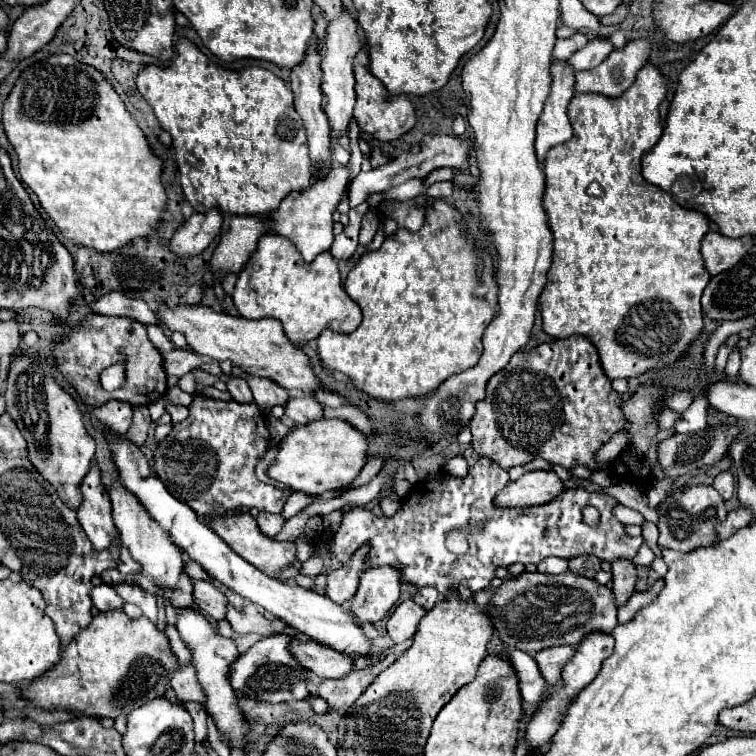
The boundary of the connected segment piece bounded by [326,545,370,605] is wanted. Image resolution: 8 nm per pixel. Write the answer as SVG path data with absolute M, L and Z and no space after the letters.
M370 545L360 547L358 551L354 551L354 555L350 557L348 563L344 563L342 567L334 569L328 575L328 583L326 583L326 595L334 601L334 603L344 603L346 599L354 597L358 583L360 583L360 575L366 569L366 557L368 557Z

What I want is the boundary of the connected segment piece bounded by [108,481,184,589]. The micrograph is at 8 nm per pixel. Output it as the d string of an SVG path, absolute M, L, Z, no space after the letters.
M120 481L112 483L108 487L108 493L110 493L110 499L112 499L112 517L114 517L114 523L116 523L116 529L120 533L120 541L122 545L130 551L132 559L136 563L140 563L142 567L142 573L146 573L154 583L160 583L160 589L166 589L166 587L174 587L182 575L182 567L184 567L184 561L182 561L182 551L170 541L170 537L150 519L150 515L146 513L146 509L142 507L142 503L128 491L124 489L124 485Z

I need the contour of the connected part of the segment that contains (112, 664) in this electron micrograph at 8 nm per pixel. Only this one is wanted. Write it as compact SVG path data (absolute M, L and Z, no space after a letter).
M122 609L102 611L62 651L58 667L38 683L22 687L22 695L40 709L60 707L90 717L116 719L154 697L162 697L176 671L178 657L170 647L170 639L154 623L144 615L130 619Z

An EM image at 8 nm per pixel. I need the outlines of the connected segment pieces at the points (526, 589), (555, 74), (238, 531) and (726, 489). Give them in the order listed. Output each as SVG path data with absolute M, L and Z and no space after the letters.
M526 571L518 579L510 579L496 589L488 603L488 611L494 615L494 627L500 633L502 643L508 649L520 649L526 653L542 651L552 645L578 647L590 633L612 633L618 623L612 591L594 579L570 571L562 575Z
M552 61L552 89L544 103L544 109L536 127L536 157L544 165L546 153L550 147L570 141L574 131L568 119L568 103L574 97L574 71L568 63Z
M240 513L240 515L220 515L214 517L210 521L210 527L216 531L218 537L222 537L228 547L238 553L242 559L246 559L248 563L252 563L254 567L258 567L260 571L264 571L266 575L274 575L278 577L284 569L288 569L294 561L296 561L296 545L292 541L276 541L272 537L262 535L262 531L258 529L256 519L250 513Z
M722 471L716 475L712 487L724 497L724 499L730 499L734 495L734 477L730 471Z

